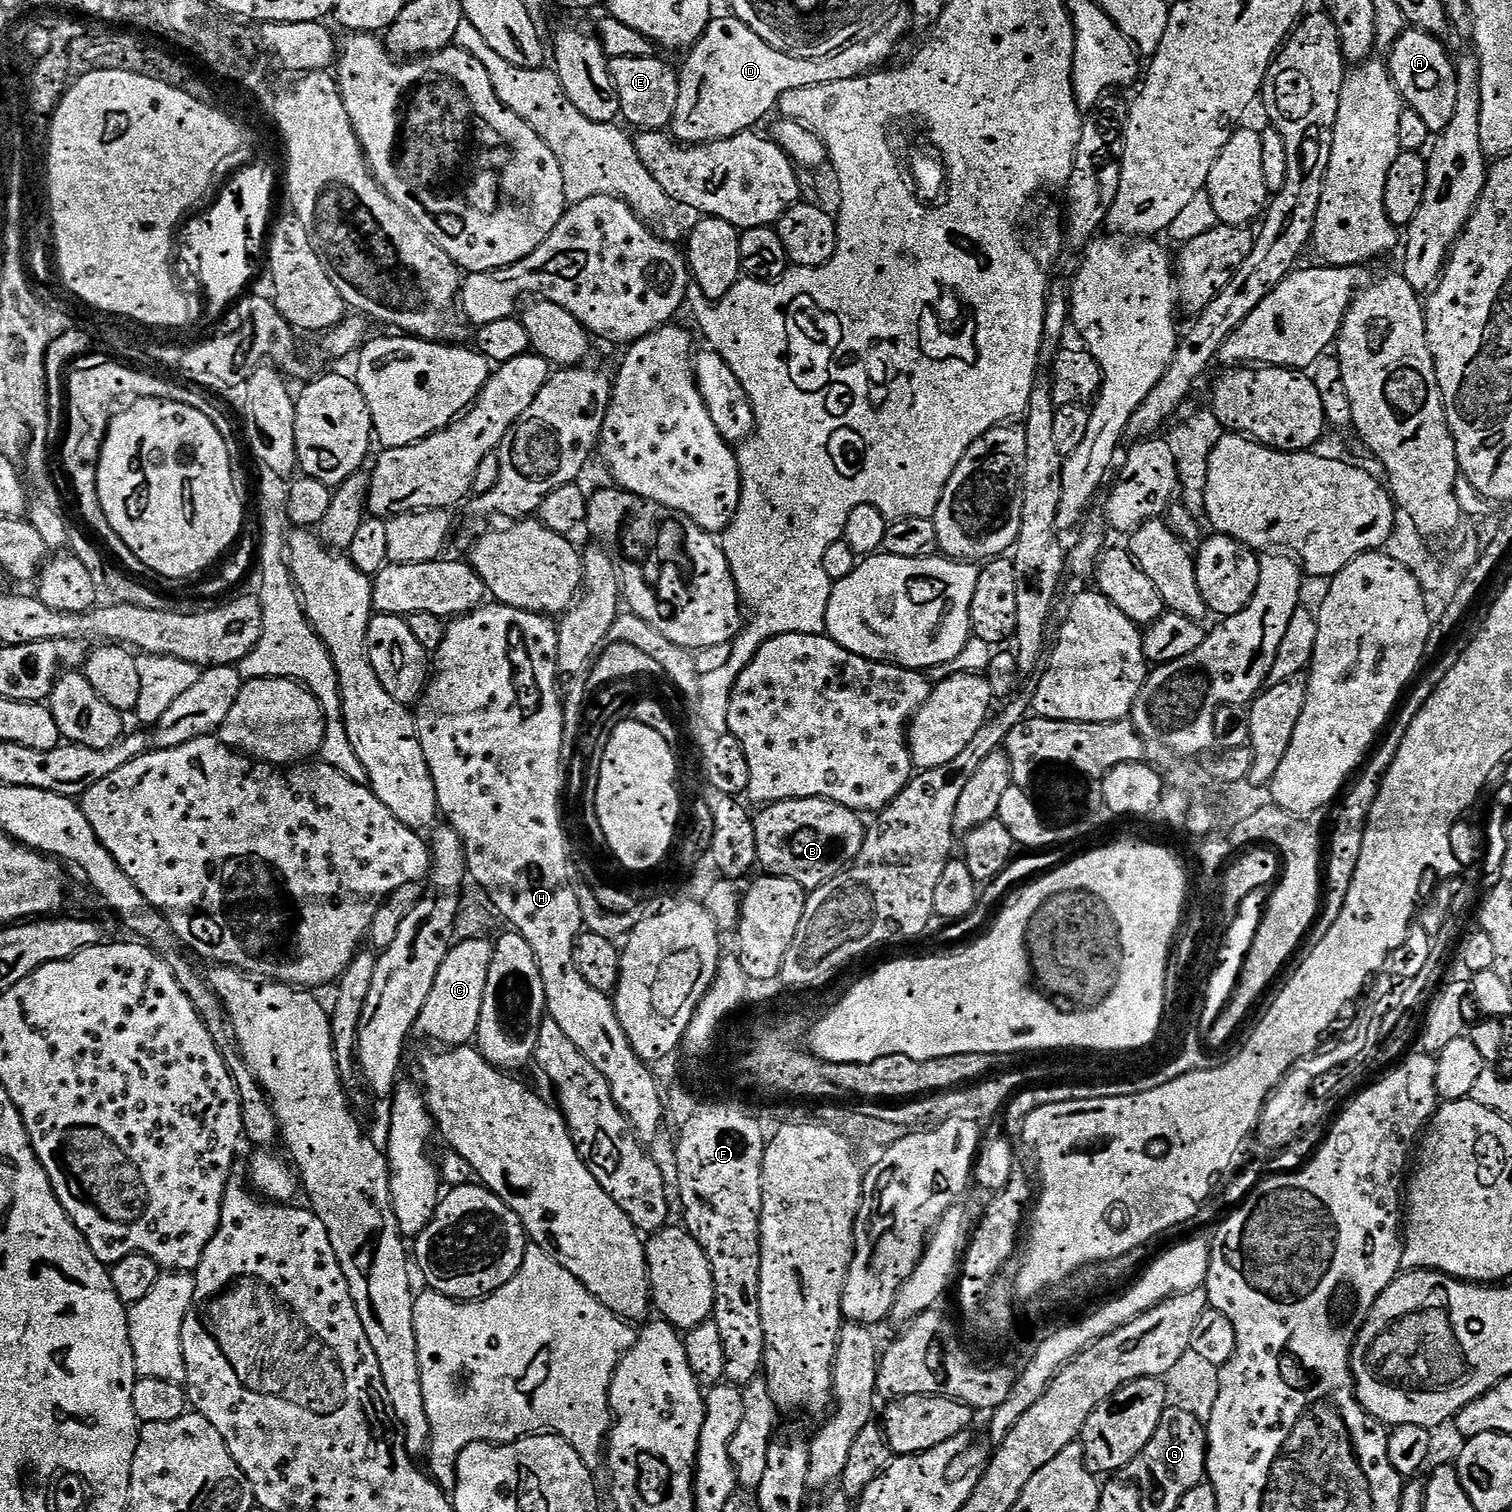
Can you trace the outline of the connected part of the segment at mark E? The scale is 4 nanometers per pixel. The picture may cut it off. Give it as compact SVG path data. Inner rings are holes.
M659 55L646 58L611 58L608 69L616 83L620 99L620 116L633 124L633 129L659 132L667 129L678 106L680 78L677 69L671 68Z

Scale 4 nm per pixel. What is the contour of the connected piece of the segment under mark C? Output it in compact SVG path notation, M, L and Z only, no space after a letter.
M461 940L453 943L452 949L442 962L442 970L438 970L438 978L434 978L434 990L430 990L430 998L426 998L426 1006L422 1006L422 1014L418 1014L415 1031L421 1032L428 1040L437 1040L440 1046L468 1046L475 1041L478 1022L482 1018L482 1006L486 994L486 978L490 978L492 965L493 941Z

